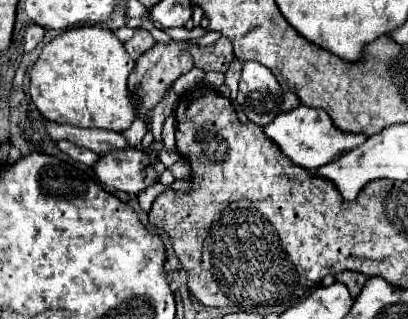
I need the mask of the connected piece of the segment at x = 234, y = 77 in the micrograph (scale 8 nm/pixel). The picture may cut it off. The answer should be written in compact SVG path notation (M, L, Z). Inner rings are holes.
M234 59L234 63L230 65L228 73L226 73L226 85L230 87L230 100L236 99L238 93L238 79L240 79L240 65L242 61Z

